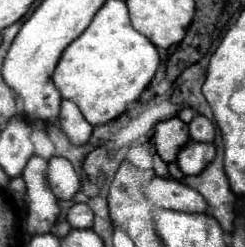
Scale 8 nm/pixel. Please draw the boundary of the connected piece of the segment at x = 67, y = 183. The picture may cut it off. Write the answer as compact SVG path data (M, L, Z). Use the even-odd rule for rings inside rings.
M55 156L49 160L47 180L49 180L51 192L59 200L71 200L79 190L79 178L77 178L77 174L67 158Z

